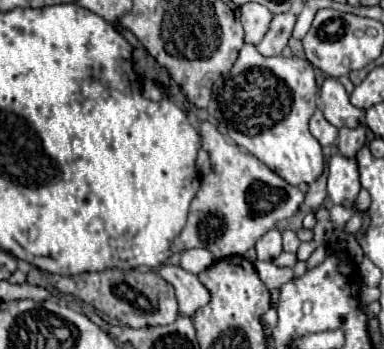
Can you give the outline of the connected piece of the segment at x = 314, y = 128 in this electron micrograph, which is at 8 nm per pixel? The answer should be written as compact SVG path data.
M315 111L315 115L311 117L311 133L313 137L323 145L323 147L331 147L337 139L337 129L323 117L321 111Z

